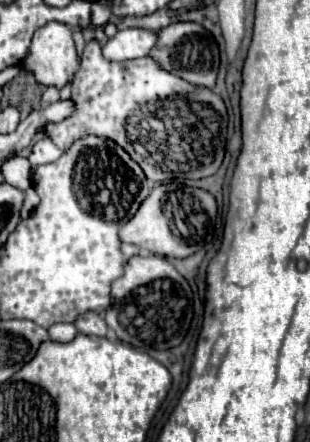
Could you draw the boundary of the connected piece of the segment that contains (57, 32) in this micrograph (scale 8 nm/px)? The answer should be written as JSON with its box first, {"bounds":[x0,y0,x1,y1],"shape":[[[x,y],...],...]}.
{"bounds":[20,22,78,88],"shape":[[[48,22],[46,26],[38,28],[32,36],[28,54],[20,60],[20,66],[32,72],[40,84],[62,88],[78,70],[78,56],[76,56],[76,48],[72,40],[72,30],[62,22]]]}

